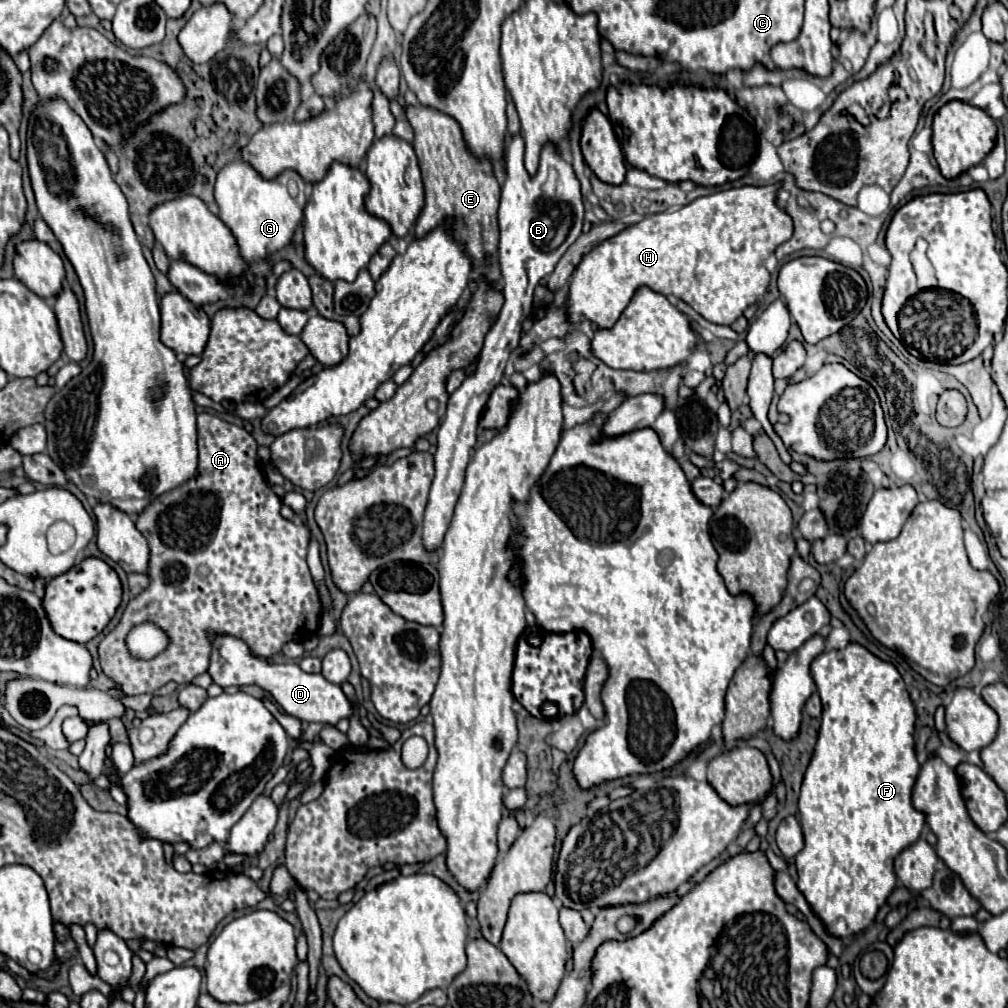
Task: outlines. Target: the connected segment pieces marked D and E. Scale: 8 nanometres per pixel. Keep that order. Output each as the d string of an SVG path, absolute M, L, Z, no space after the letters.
M219 635L215 637L213 643L213 653L211 653L211 665L209 665L209 675L219 687L231 687L231 685L259 685L261 689L269 691L273 699L283 707L285 713L301 719L301 721L317 721L317 723L327 723L335 725L339 719L351 719L355 713L355 703L349 701L349 697L343 693L341 685L329 683L323 675L317 673L305 673L297 663L267 663L263 659L257 659L251 655L249 647L231 635Z
M409 107L407 119L415 131L413 149L421 163L423 183L425 183L425 207L415 225L415 237L427 235L443 223L443 219L459 219L459 227L451 231L459 243L463 243L463 251L473 265L483 265L485 259L493 259L499 253L499 225L497 225L497 209L499 209L499 183L493 175L493 167L485 159L477 159L465 147L461 137L459 123L439 113L431 107Z

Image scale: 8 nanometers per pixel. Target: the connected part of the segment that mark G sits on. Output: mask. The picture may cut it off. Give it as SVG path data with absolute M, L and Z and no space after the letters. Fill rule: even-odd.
M231 161L227 167L219 171L215 181L215 203L219 207L217 217L235 235L239 243L239 255L243 255L243 261L251 263L253 259L265 259L291 241L297 225L303 219L303 189L303 179L293 171L285 171L271 181L263 179L253 167L249 167L243 161ZM289 181L295 181L299 187L297 199L293 199L287 191Z

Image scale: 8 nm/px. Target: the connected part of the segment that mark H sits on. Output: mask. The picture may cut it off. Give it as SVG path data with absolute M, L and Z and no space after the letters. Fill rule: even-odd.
M781 183L763 187L743 185L699 197L677 211L647 215L619 235L593 247L593 251L587 253L575 267L573 281L569 285L569 321L575 325L583 319L589 319L593 327L609 329L615 325L615 321L631 301L633 293L641 285L647 285L657 293L683 299L711 323L731 325L737 317L743 315L749 305L757 303L757 299L767 291L771 275L765 267L765 261L781 243L785 243L793 235L791 217L777 205L779 187Z

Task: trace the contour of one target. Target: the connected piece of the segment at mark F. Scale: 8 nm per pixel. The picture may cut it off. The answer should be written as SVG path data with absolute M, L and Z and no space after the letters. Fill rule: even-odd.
M849 643L845 649L833 649L833 651L821 653L811 663L811 675L815 679L815 685L817 685L817 691L819 691L819 697L823 703L823 713L821 713L821 729L819 729L819 737L815 743L815 751L813 751L807 771L805 771L801 795L799 795L799 813L801 813L801 827L805 833L805 847L795 855L795 865L797 865L797 873L799 873L797 885L799 885L799 891L805 895L805 899L809 901L809 905L813 907L813 911L825 923L827 931L835 937L849 939L855 933L867 929L875 921L879 907L887 901L887 897L891 895L895 881L897 881L895 871L893 871L895 855L899 855L899 851L903 851L907 845L911 845L919 839L923 823L925 823L925 815L921 811L917 811L911 801L911 791L913 791L913 785L915 785L915 779L919 773L919 763L917 763L917 753L915 753L915 719L917 719L917 715L915 715L915 705L909 697L909 691L905 687L901 673L891 663L875 657L869 649L865 649L859 643Z

